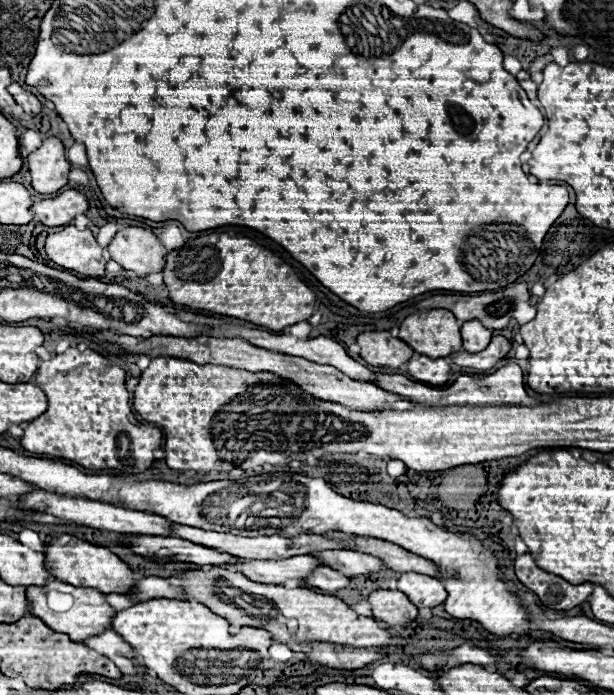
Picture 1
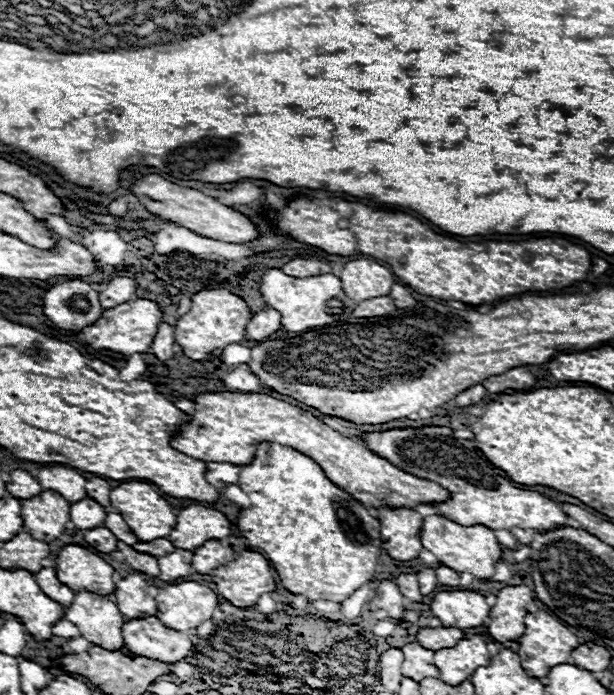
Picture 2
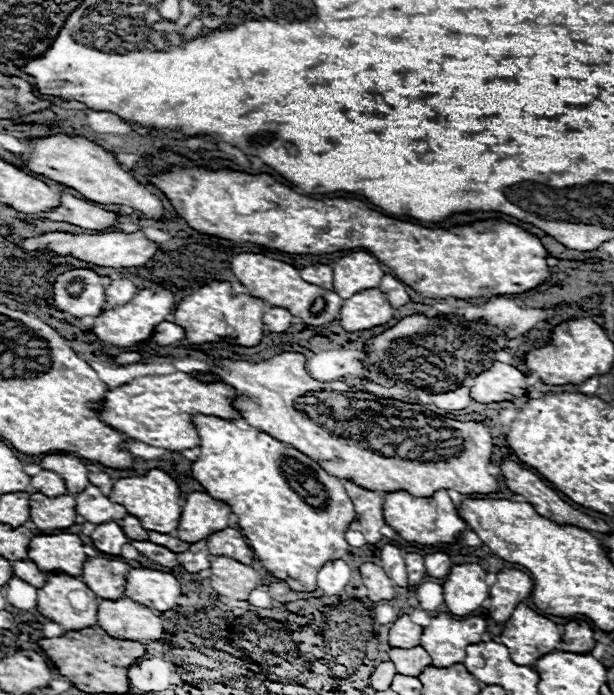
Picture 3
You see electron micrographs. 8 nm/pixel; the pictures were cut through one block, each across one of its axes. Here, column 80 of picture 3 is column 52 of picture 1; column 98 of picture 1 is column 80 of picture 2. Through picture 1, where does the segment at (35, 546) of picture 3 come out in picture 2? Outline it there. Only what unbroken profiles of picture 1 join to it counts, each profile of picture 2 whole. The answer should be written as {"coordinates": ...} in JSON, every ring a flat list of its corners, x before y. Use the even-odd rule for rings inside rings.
{"coordinates":[[66,546,56,556,56,572,74,592,88,590,100,596,114,594,114,568,82,546]]}

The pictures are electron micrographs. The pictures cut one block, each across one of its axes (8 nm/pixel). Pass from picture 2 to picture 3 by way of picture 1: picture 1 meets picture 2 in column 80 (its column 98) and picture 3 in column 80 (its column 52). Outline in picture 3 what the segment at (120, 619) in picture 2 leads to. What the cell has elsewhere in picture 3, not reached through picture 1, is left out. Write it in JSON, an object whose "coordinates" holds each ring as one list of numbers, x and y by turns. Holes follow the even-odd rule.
{"coordinates":[[48,574,48,580,44,588,38,590,38,612,52,622,60,624,66,632,68,630,82,630,96,626,96,614,98,614,98,596,80,580,72,578,68,574],[78,590,78,604,74,606,70,602,70,596]]}

